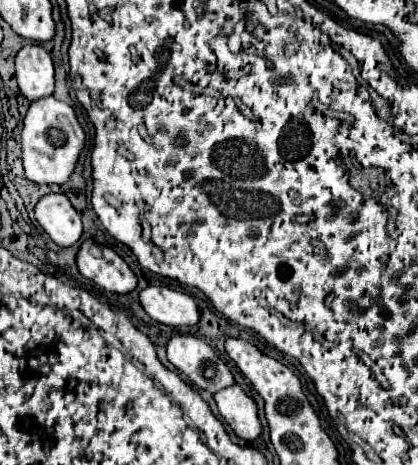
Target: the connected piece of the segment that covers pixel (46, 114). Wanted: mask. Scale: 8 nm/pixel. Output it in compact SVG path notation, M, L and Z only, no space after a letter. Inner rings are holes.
M41 97L33 101L27 109L21 131L25 177L35 183L49 183L49 185L65 183L75 167L83 143L85 143L85 133L75 117L75 111L67 103L55 97Z

